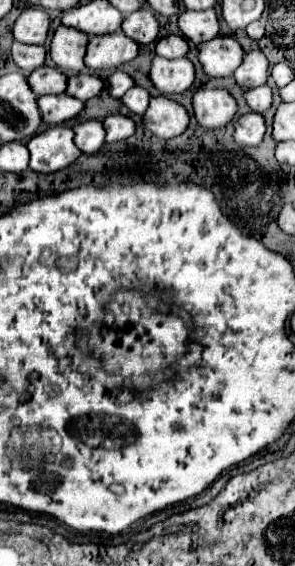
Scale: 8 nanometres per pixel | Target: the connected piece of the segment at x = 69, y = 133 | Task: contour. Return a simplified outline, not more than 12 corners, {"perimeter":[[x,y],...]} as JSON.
{"perimeter":[[55,125],[27,143],[29,167],[55,173],[69,167],[81,149],[73,129]]}

